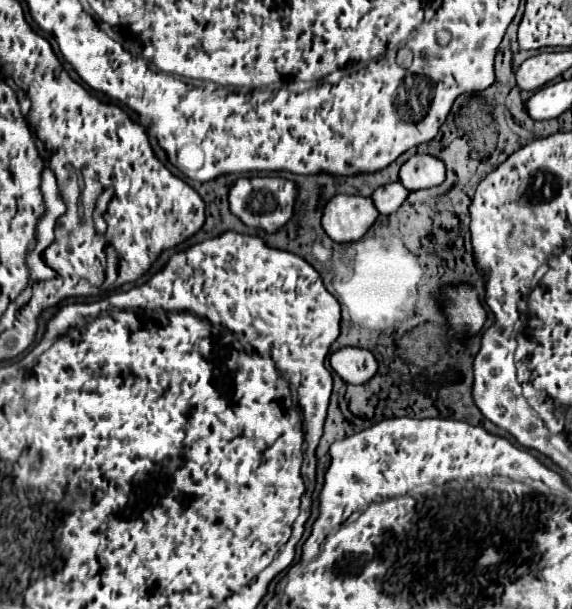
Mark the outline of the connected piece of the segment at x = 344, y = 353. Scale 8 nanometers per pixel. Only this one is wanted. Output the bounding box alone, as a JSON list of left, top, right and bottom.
[329,347,379,385]

